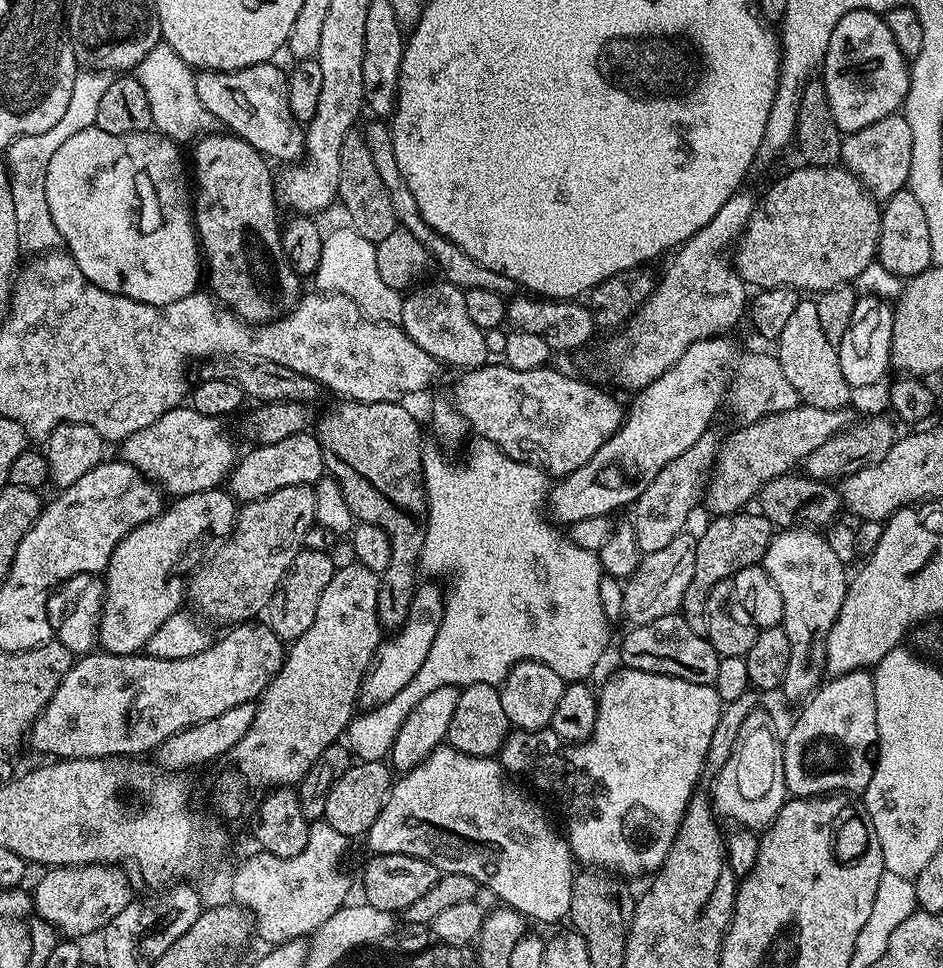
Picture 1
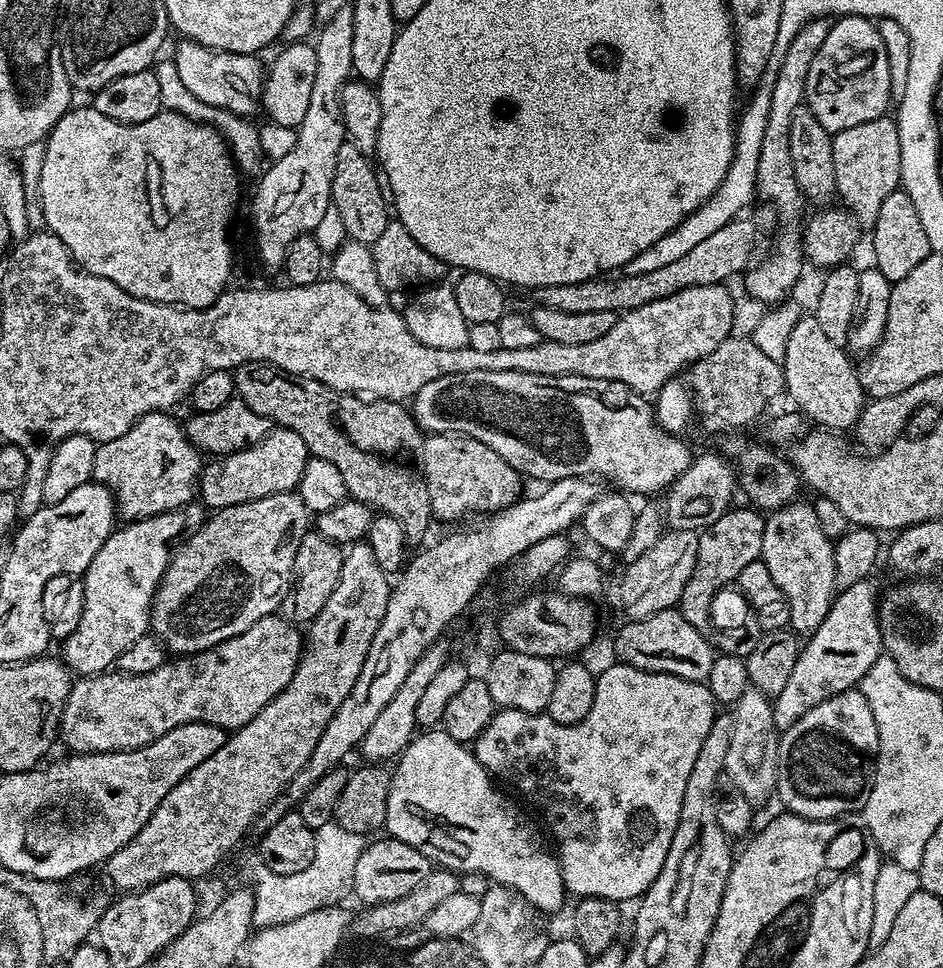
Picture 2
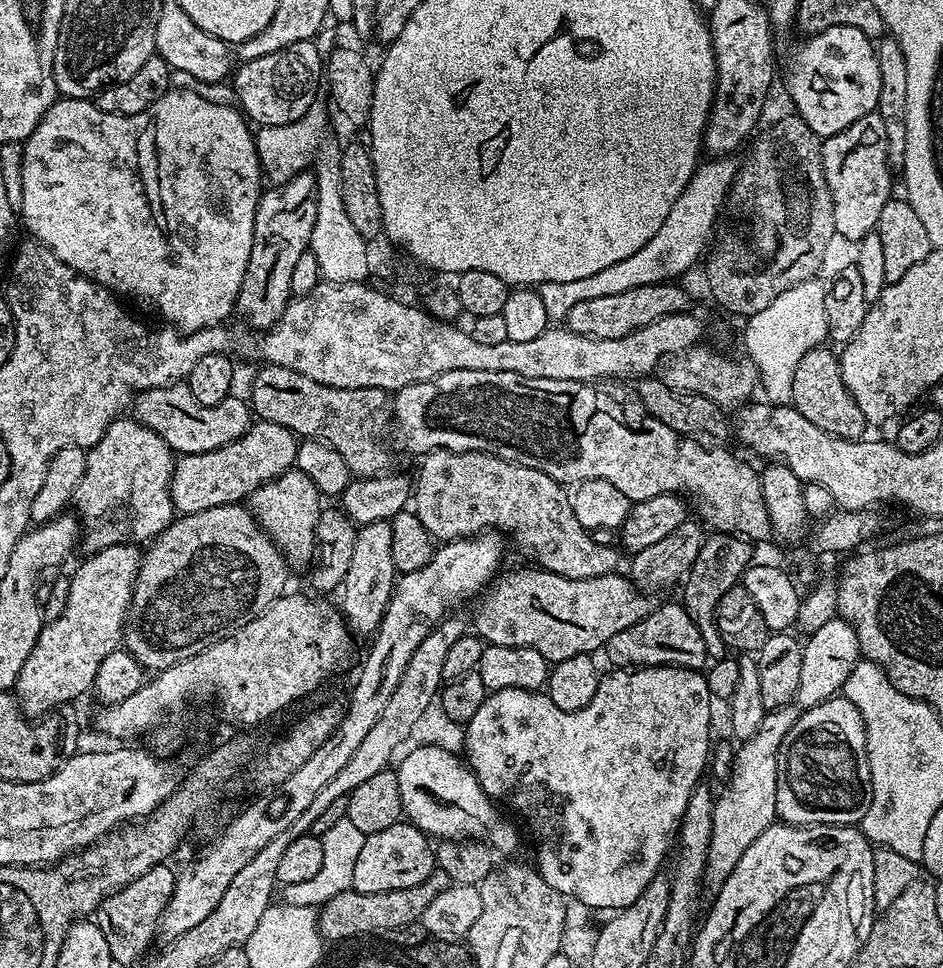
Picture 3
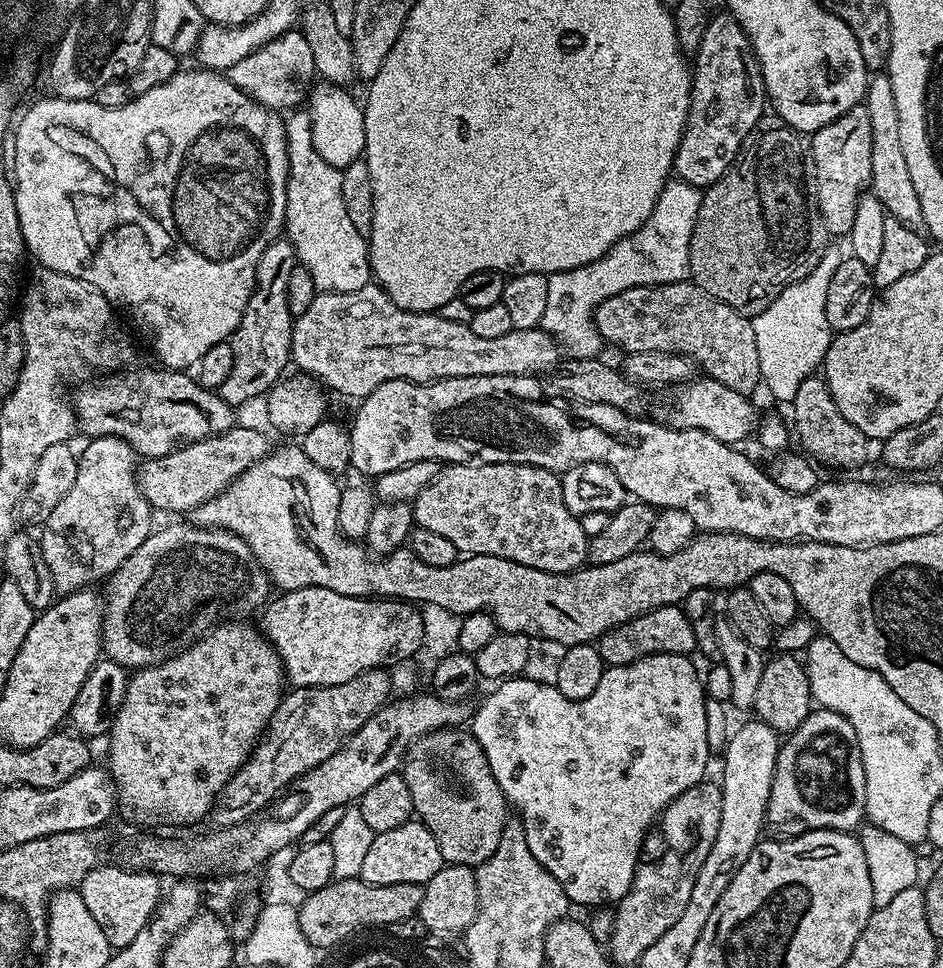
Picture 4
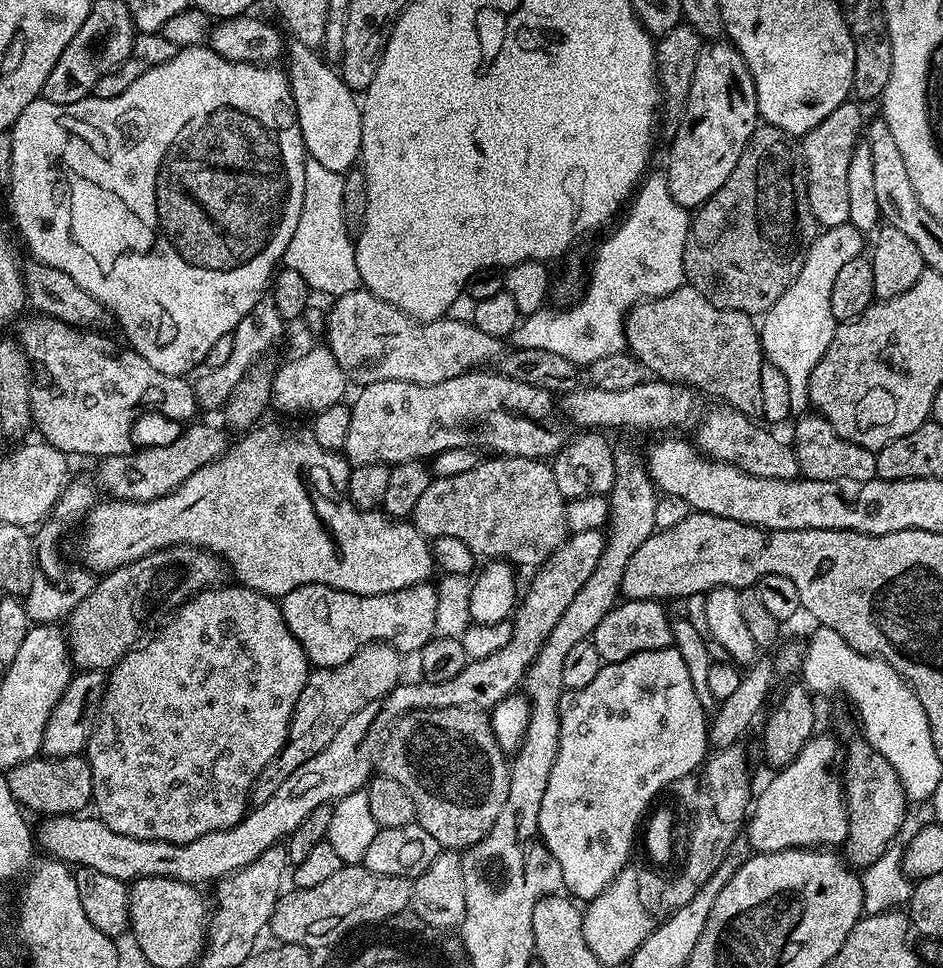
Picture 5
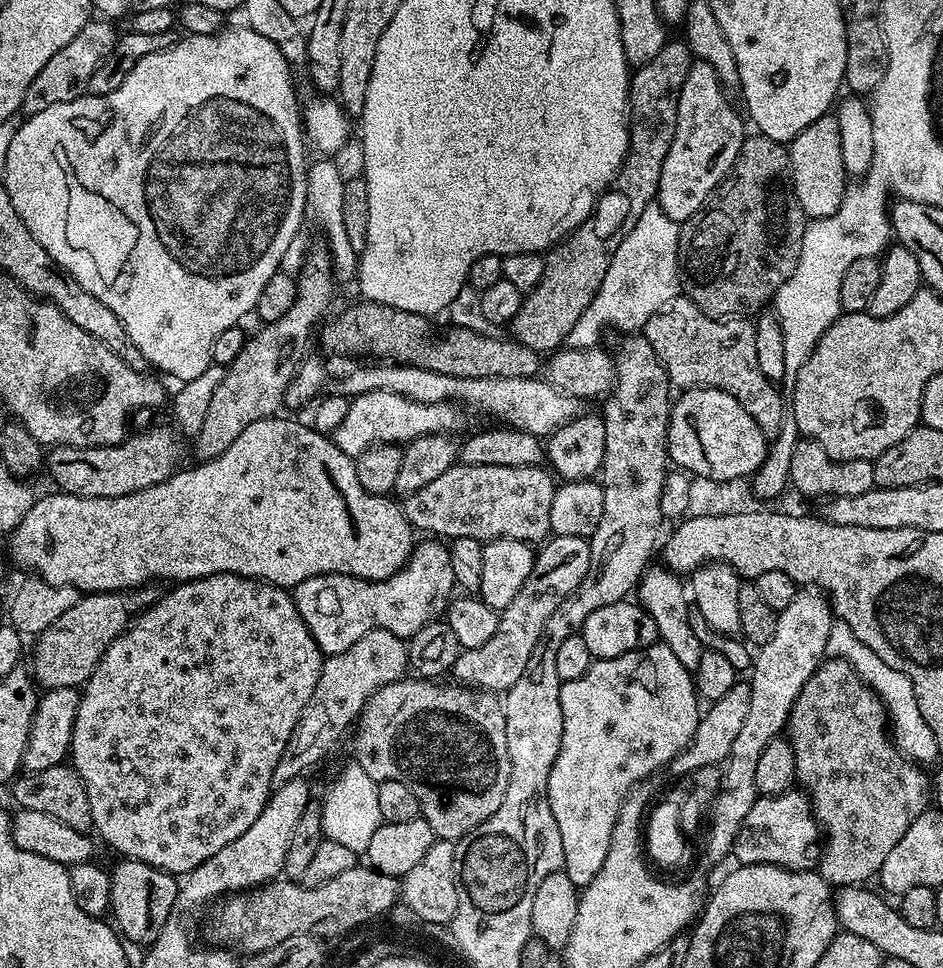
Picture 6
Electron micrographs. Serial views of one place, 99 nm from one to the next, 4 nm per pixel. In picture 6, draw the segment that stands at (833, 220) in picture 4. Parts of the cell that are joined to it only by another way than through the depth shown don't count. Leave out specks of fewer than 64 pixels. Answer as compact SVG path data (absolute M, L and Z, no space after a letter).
M829 114L810 122L802 134L795 136L787 145L788 166L792 173L792 189L809 221L833 216L842 206L846 191L846 173L842 166L842 138L835 115Z

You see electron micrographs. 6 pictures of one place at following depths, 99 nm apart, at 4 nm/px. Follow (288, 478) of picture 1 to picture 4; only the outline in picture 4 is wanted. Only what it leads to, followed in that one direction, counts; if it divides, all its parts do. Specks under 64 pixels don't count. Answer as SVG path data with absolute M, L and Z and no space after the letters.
M233 426L217 436L207 436L204 440L196 440L193 444L178 447L165 456L153 456L145 459L138 468L140 489L146 502L157 513L184 512L186 514L202 502L206 502L224 491L226 486L230 486L230 482L234 482L234 478L238 478L254 462L258 462L263 456L268 455L269 451L270 445L268 445L266 433L259 432L256 428Z

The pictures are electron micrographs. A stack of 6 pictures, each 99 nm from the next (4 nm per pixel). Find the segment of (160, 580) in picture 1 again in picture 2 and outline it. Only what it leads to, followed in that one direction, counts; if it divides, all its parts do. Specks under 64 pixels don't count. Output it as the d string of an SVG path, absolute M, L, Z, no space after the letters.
M193 502L184 505L179 512L163 512L157 516L147 516L141 520L131 521L121 525L124 526L122 528L117 527L108 536L98 553L94 554L94 558L88 565L85 565L83 571L85 574L82 574L84 586L81 621L78 622L77 628L62 640L64 644L62 659L73 673L85 677L95 676L97 672L109 671L119 661L120 655L130 650L130 646L134 646L138 638L147 635L151 627L152 599L160 584L160 579L164 577L164 572L168 569L170 549L185 535L184 527L187 524L199 526L204 523L205 519L204 505Z

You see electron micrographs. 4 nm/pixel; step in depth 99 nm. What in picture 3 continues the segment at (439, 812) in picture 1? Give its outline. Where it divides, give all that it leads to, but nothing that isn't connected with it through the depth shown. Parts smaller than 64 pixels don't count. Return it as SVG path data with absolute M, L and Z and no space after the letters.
M422 746L407 755L406 760L395 769L395 774L407 823L430 838L439 838L444 842L459 842L469 838L480 842L486 838L497 853L515 850L515 826L496 816L492 809L492 797L482 790L471 768L457 753L447 752L438 746Z

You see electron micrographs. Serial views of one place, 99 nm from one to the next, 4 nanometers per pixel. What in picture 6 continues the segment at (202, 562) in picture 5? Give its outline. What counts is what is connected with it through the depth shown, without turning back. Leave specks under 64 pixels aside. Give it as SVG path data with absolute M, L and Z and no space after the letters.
M145 586L123 592L94 592L81 595L80 600L54 626L35 637L36 649L32 652L30 671L35 683L41 689L74 688L79 689L94 674L102 654L128 627L130 621L141 610L148 608L158 598L155 587Z

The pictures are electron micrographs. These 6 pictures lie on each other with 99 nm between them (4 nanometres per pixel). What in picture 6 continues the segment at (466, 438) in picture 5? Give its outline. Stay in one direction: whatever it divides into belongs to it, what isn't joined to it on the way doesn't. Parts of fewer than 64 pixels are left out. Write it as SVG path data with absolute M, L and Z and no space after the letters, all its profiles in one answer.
M370 392L351 397L346 419L331 432L332 441L342 450L342 454L353 458L360 456L367 448L378 444L409 444L420 436L430 434L456 434L464 424L461 409L452 402L423 404L393 392Z

